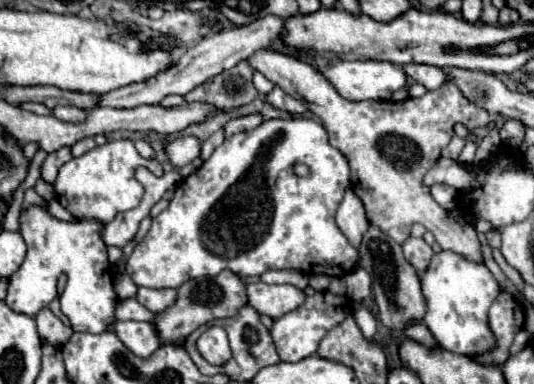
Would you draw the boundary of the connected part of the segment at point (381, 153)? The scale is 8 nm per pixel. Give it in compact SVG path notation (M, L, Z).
M264 48L254 52L248 64L322 120L330 144L346 156L352 168L352 190L362 200L370 224L376 224L402 244L410 236L412 224L420 222L426 230L434 232L442 250L454 250L468 260L482 260L474 226L452 218L432 198L430 186L424 184L426 172L438 162L442 150L452 140L454 124L460 122L468 130L474 130L490 122L490 114L470 102L454 82L444 82L420 98L406 98L402 102L350 102L332 88L316 66L284 52Z

